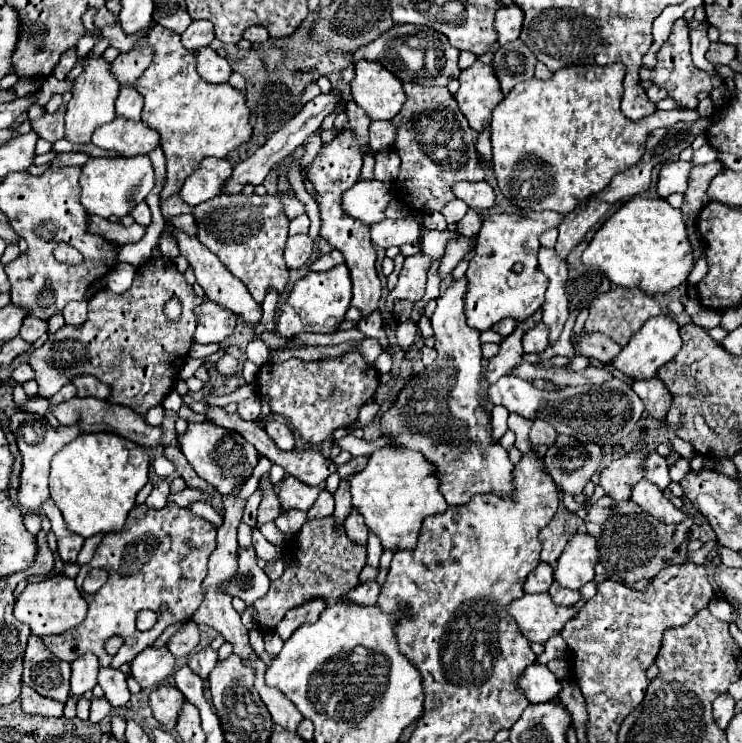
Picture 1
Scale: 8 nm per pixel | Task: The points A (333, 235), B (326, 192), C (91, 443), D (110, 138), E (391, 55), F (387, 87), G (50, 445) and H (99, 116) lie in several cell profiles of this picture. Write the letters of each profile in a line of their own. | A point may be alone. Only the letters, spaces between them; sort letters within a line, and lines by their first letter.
A B
C
D
E
F
G
H

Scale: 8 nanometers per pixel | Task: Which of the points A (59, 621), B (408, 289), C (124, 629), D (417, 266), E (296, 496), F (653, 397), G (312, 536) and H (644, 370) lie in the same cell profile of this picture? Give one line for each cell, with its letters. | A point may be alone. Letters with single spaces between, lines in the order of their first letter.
A
B D
C
E
F
G
H

